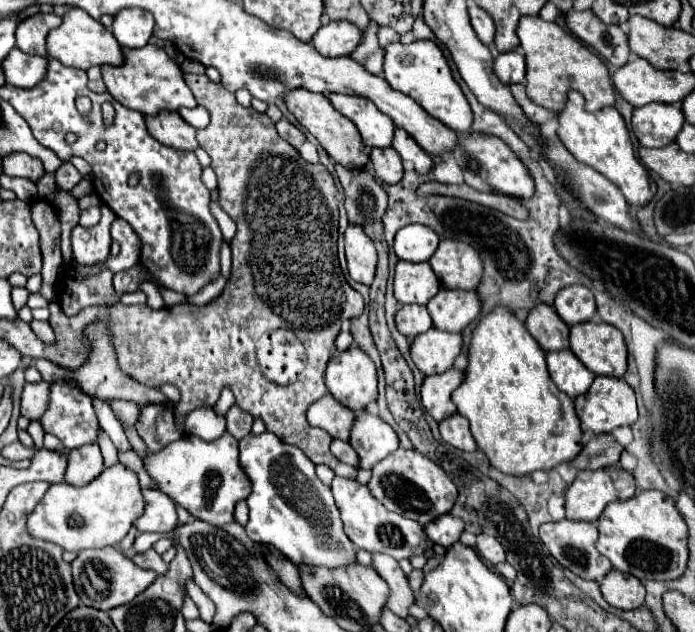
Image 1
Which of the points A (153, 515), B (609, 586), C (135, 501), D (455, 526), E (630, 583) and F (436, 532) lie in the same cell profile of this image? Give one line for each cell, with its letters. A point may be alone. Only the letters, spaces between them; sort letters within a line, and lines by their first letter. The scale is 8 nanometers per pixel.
A
B E
C
D F

